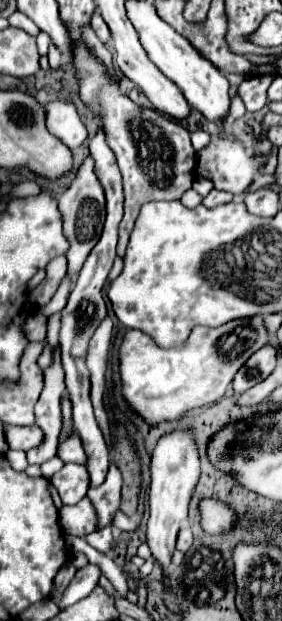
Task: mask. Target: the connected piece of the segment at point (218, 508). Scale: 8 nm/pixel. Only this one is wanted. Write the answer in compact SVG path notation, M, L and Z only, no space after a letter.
M202 500L200 514L202 514L202 526L208 534L226 532L234 524L234 512L218 500Z

